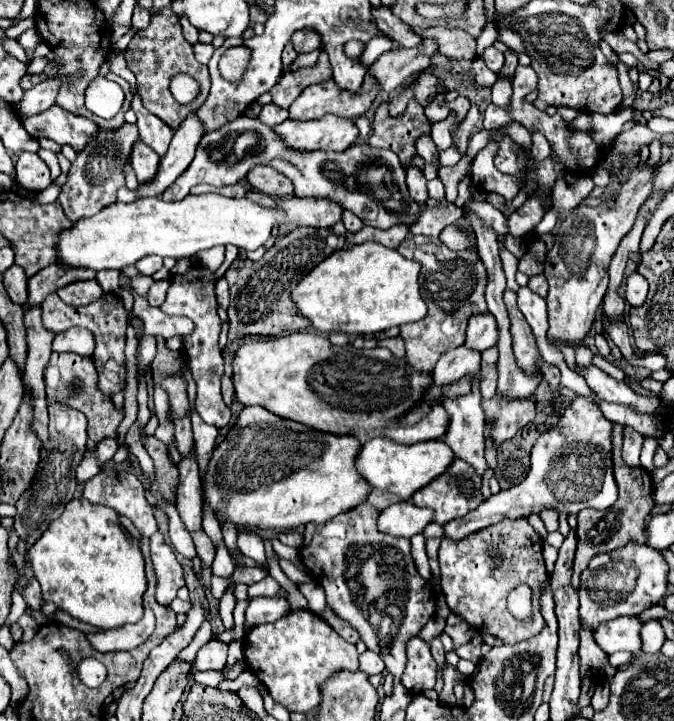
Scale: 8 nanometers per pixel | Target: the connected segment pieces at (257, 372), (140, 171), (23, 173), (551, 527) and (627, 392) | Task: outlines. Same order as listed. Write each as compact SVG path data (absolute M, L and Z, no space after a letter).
M322 333L250 339L236 351L232 369L234 397L238 403L246 407L260 405L310 429L332 435L354 435L362 443L374 437L384 437L394 443L418 443L440 439L446 433L448 413L442 405L434 405L414 427L404 429L394 425L400 415L420 401L422 391L432 383L432 375L412 369L406 359L396 359L384 347L336 347Z
M138 141L132 149L132 157L130 157L132 169L138 177L140 185L146 185L148 181L152 181L152 177L156 177L156 169L160 167L160 157L142 141Z
M20 153L16 161L16 183L32 193L44 191L52 185L50 169L36 153Z
M546 509L544 513L540 513L544 525L548 531L556 531L558 529L558 511L556 509Z
M578 367L576 373L584 375L590 389L608 403L620 403L620 405L626 405L626 407L638 411L638 413L652 413L652 409L656 407L654 397L634 393L624 381L614 381L612 377L608 377L598 367L590 367L590 369L580 369Z

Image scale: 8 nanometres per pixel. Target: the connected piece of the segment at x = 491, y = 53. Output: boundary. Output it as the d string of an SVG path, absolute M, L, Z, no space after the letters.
M488 47L482 55L484 63L494 71L494 73L500 73L500 69L504 67L504 55L500 51L496 51L494 47Z

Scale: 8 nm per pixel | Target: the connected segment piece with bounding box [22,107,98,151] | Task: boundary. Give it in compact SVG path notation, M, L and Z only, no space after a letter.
M48 109L38 115L22 115L24 129L40 139L52 139L58 145L72 145L76 151L82 151L84 145L92 139L92 135L98 131L98 125L92 123L86 117L78 117L70 111L60 109Z

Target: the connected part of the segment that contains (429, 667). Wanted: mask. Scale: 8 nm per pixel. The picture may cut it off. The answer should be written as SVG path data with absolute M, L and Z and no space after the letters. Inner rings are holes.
M416 635L416 637L412 637L412 641L408 641L406 653L408 653L408 665L402 675L404 687L412 695L416 695L424 689L432 689L436 683L438 665L430 653L430 645Z

